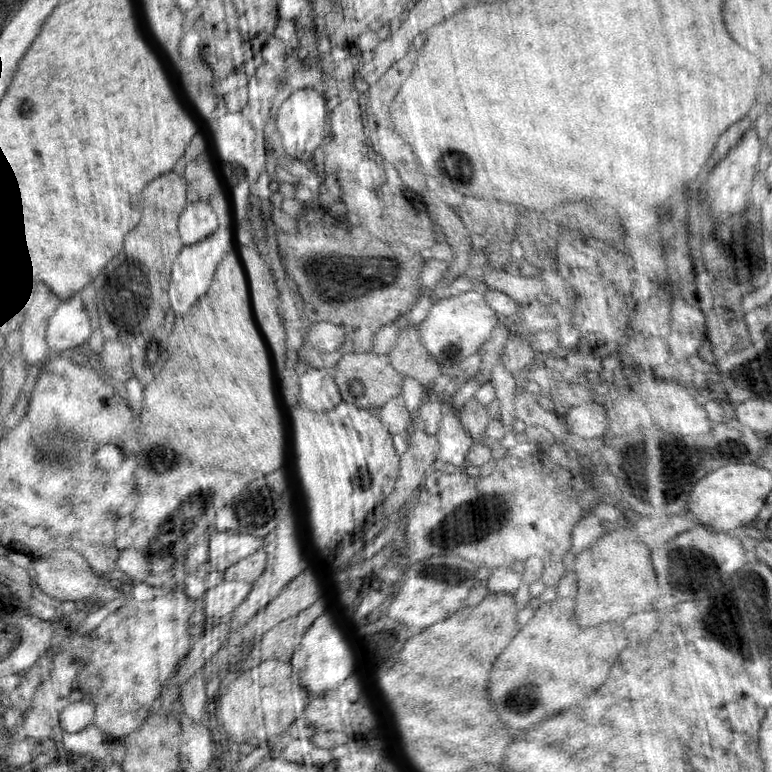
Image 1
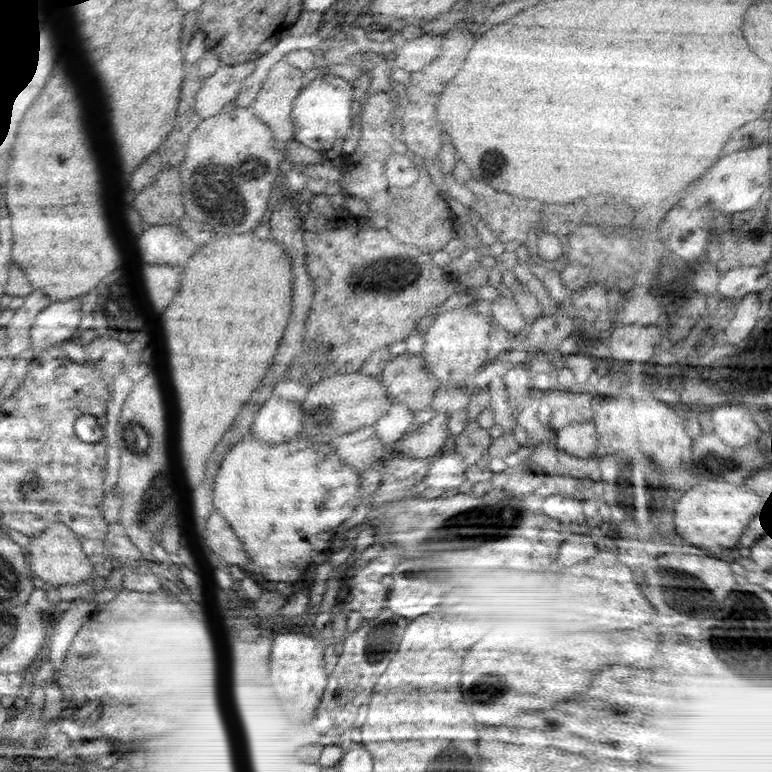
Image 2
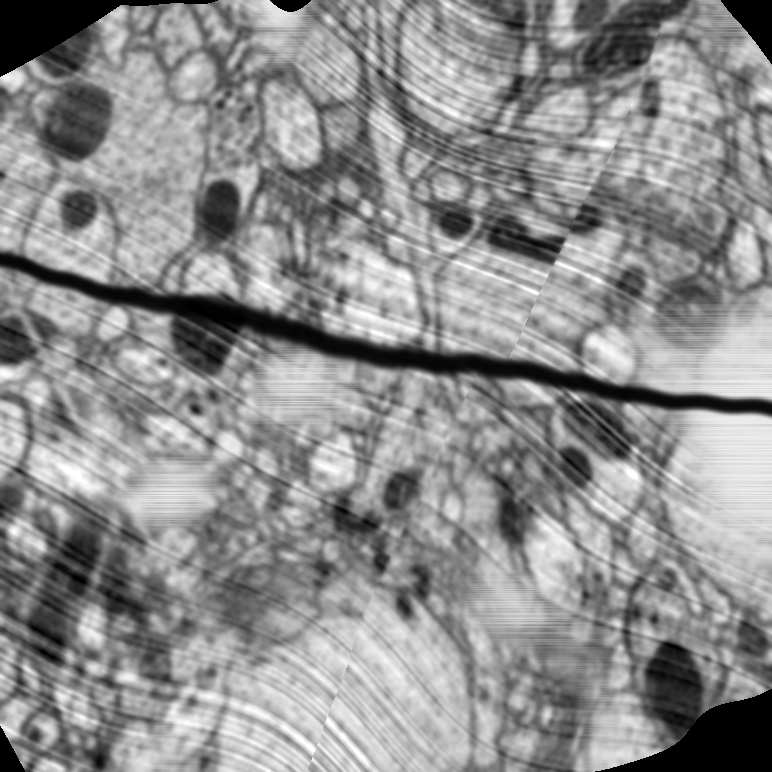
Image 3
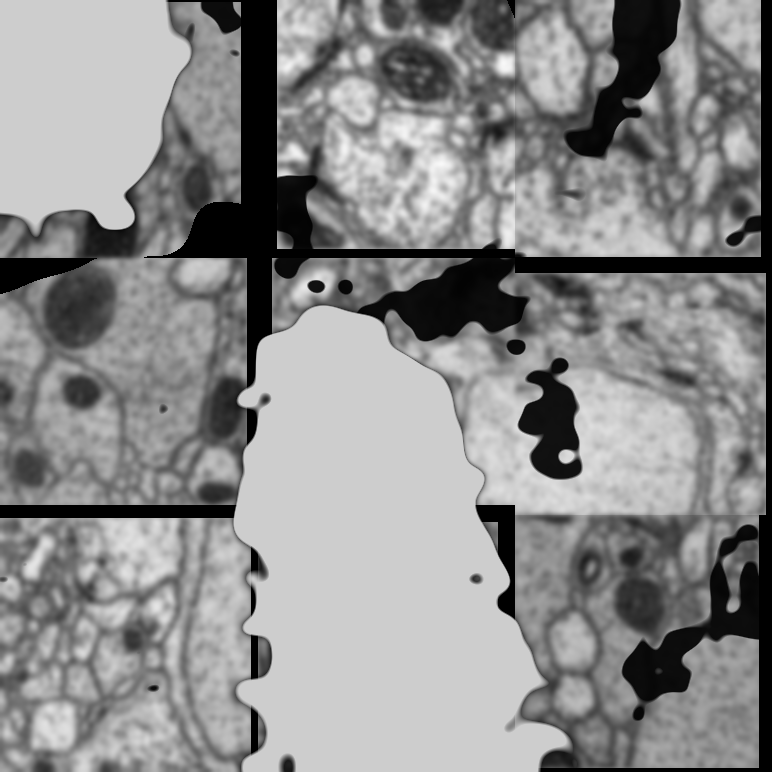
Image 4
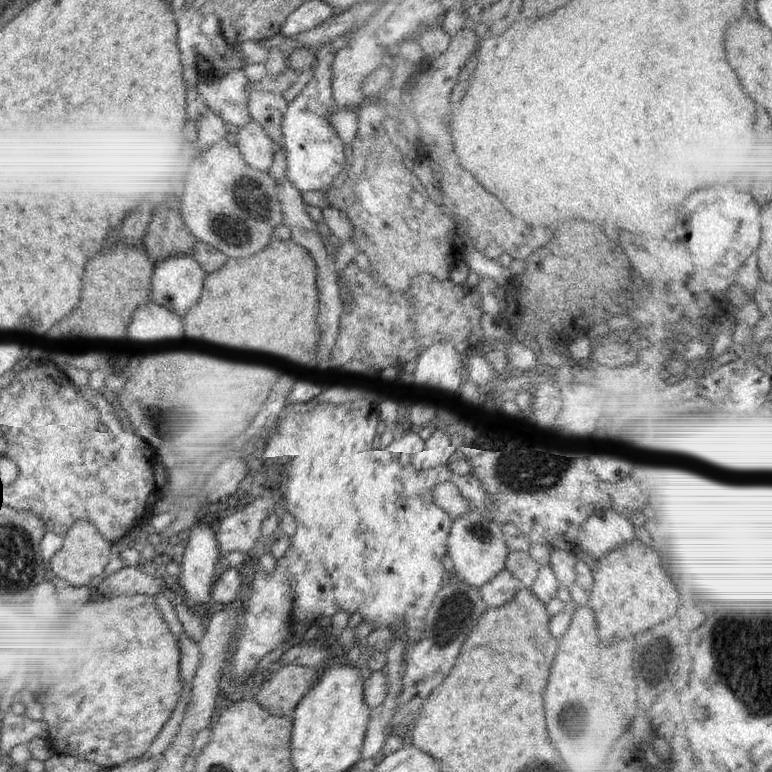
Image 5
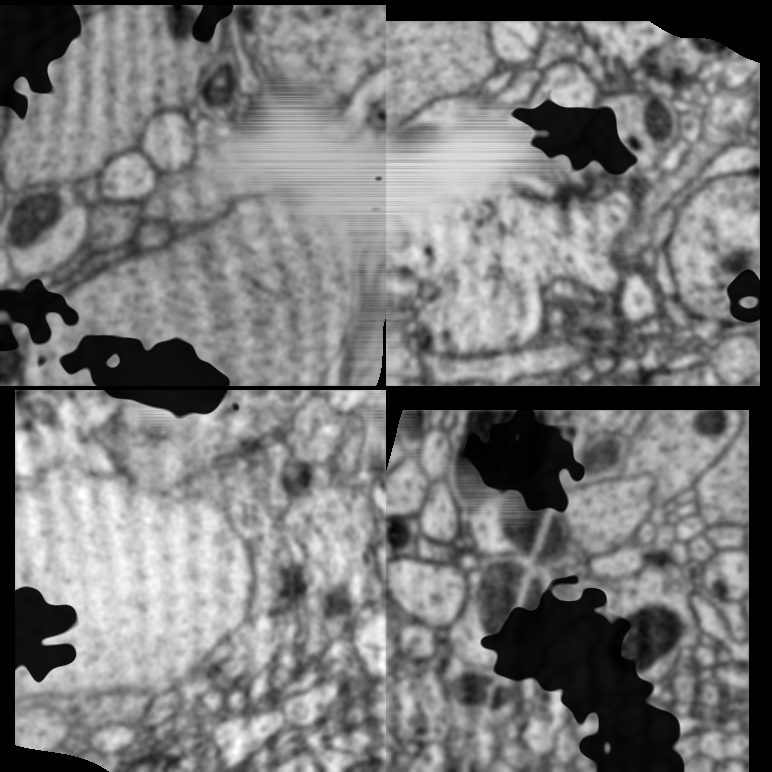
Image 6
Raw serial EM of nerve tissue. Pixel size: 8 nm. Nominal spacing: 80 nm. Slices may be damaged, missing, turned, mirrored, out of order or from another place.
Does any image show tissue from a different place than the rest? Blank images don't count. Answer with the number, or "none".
none

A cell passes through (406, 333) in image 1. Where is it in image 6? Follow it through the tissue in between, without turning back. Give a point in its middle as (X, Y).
(700, 769)

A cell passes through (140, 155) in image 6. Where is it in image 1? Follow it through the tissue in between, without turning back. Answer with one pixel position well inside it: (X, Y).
(195, 222)

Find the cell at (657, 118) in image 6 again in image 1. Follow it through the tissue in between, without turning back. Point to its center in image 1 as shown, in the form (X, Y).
(260, 703)

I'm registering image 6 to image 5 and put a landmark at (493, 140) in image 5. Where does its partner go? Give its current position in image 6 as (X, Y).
(216, 589)

